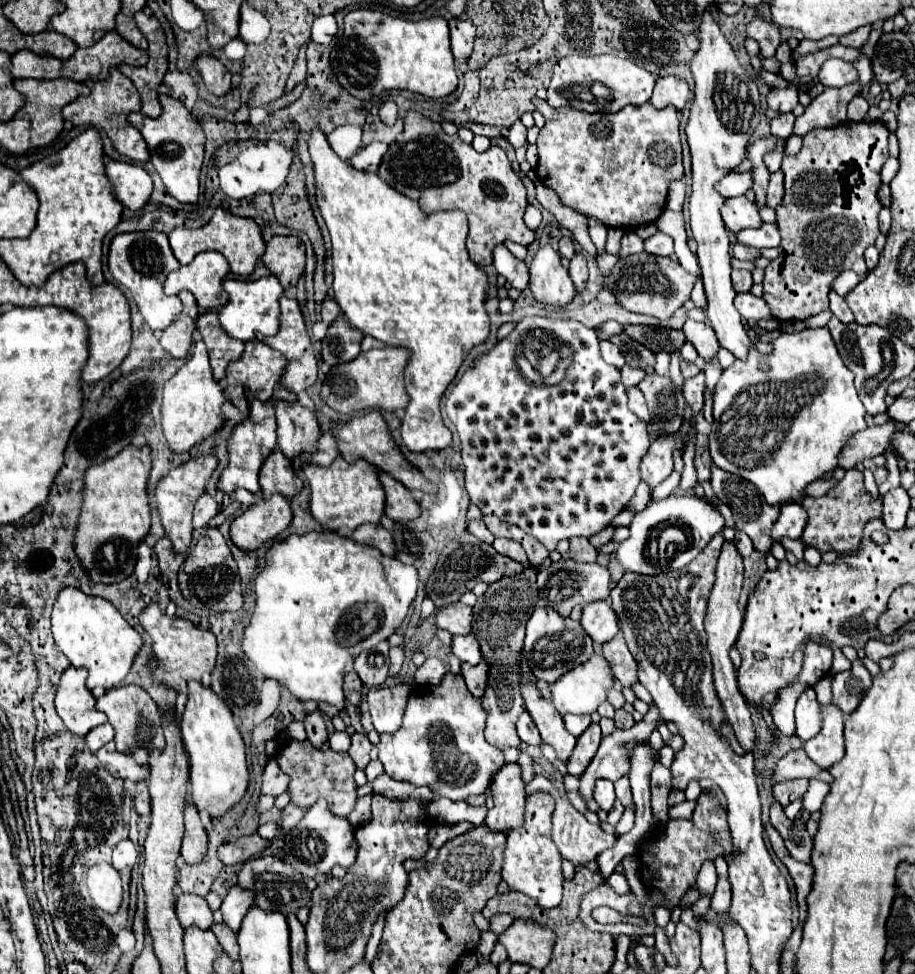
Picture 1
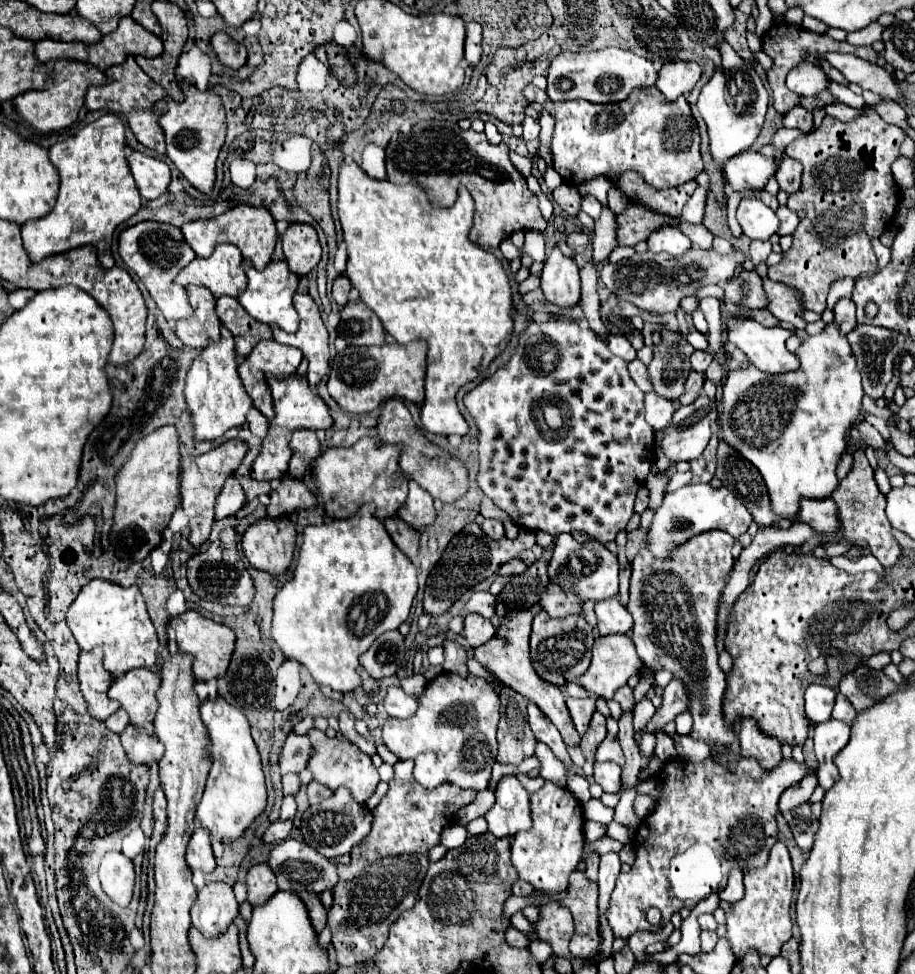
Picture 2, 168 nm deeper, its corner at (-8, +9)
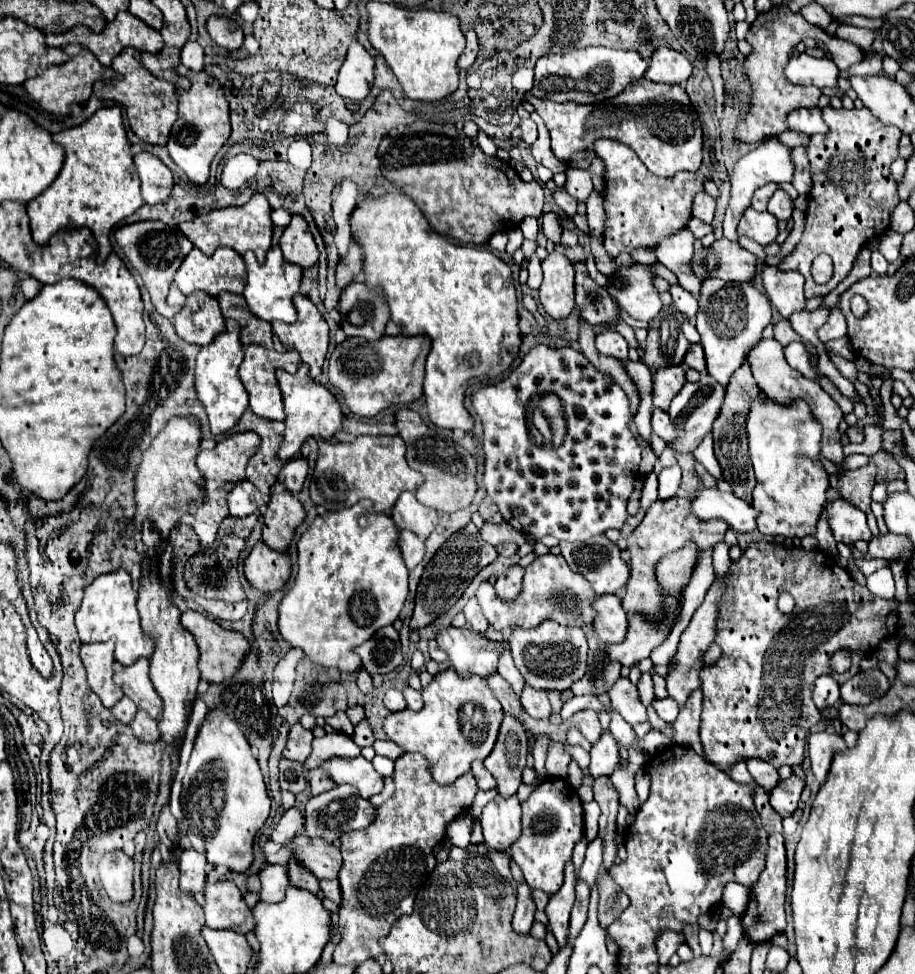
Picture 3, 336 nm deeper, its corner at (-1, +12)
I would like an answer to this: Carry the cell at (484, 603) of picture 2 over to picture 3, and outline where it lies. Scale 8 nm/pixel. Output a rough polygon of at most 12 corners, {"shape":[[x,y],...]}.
{"shape":[[561,555],[537,557],[523,589],[501,601],[481,583],[475,597],[497,631],[553,619],[587,629],[597,595]]}

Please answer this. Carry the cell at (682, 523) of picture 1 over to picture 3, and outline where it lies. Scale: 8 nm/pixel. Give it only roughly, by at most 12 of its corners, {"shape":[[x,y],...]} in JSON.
{"shape":[[703,489],[693,499],[701,519],[755,531],[755,509],[733,493]]}

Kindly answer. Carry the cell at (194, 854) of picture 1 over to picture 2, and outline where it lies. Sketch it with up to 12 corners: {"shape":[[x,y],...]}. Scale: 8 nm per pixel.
{"shape":[[196,828],[188,848],[188,866],[212,872],[216,858],[212,854],[210,834]]}

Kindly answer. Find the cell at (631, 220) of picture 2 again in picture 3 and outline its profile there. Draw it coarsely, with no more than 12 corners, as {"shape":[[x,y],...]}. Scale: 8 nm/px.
{"shape":[[623,143],[605,163],[611,257],[687,227],[707,169],[655,177]]}

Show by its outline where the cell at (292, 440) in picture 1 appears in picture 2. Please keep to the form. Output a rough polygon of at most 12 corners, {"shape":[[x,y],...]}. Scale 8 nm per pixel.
{"shape":[[294,430],[288,474],[302,478],[304,468],[322,454],[314,430]]}

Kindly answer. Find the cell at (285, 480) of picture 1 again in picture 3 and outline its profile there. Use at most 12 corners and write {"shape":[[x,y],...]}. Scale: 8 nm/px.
{"shape":[[271,493],[263,515],[263,541],[287,553],[305,519],[289,493]]}

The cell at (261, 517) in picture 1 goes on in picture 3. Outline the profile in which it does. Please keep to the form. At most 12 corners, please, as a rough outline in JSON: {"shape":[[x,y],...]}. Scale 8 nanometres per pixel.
{"shape":[[257,543],[245,561],[255,589],[275,593],[291,577],[289,555]]}

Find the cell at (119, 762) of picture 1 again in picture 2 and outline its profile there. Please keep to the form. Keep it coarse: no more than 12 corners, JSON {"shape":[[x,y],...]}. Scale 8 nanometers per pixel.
{"shape":[[126,726],[120,734],[130,762],[154,764],[164,748],[156,736]]}

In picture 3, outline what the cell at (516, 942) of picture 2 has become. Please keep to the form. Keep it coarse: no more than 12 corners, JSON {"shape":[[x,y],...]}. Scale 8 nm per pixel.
{"shape":[[517,887],[513,929],[527,933],[533,925],[535,903],[531,887]]}

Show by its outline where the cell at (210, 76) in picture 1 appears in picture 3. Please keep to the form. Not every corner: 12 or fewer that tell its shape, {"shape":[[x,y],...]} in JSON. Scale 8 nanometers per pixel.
{"shape":[[209,17],[207,31],[217,45],[239,49],[243,29],[227,17]]}

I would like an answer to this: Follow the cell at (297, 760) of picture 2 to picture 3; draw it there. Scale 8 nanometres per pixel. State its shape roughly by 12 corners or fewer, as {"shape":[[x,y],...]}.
{"shape":[[293,725],[283,757],[303,763],[311,755],[313,733]]}

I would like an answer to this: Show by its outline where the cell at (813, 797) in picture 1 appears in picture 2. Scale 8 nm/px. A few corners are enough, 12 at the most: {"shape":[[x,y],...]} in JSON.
{"shape":[[828,720],[814,728],[818,782],[838,782],[834,756],[848,744],[850,726]]}

